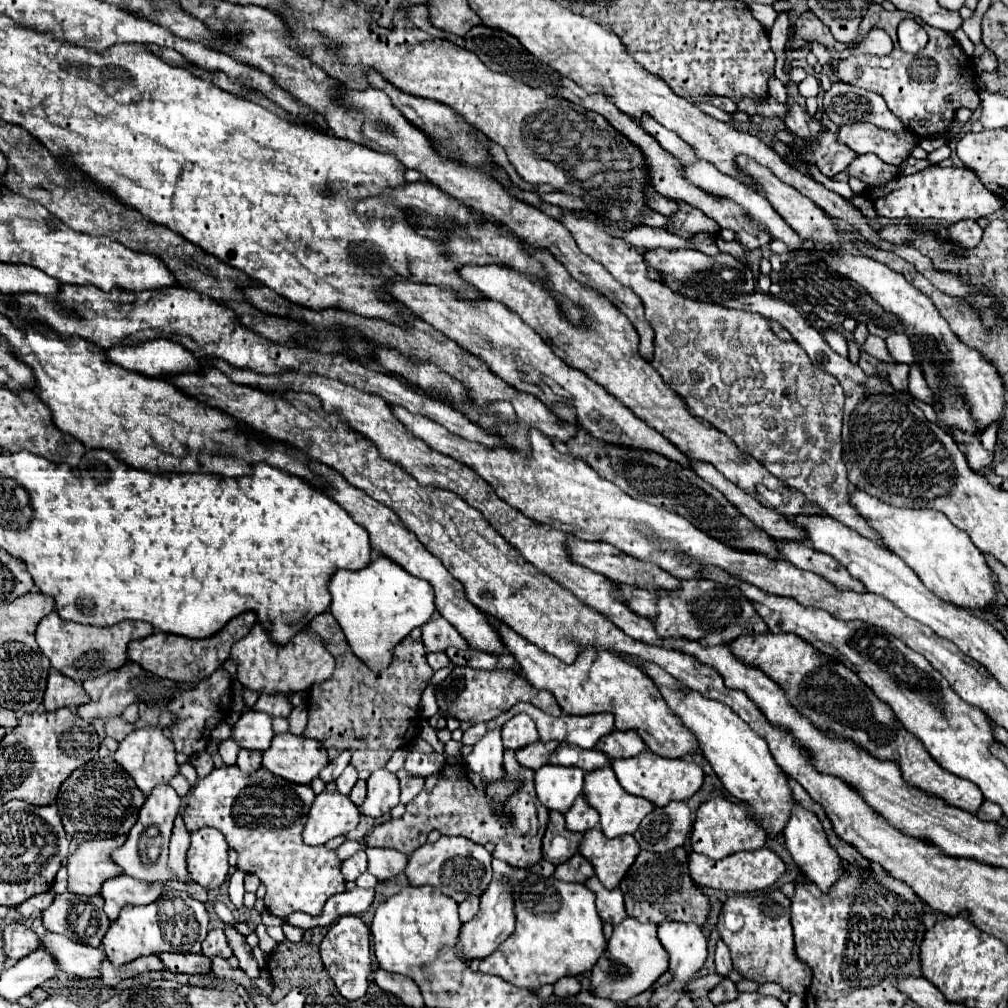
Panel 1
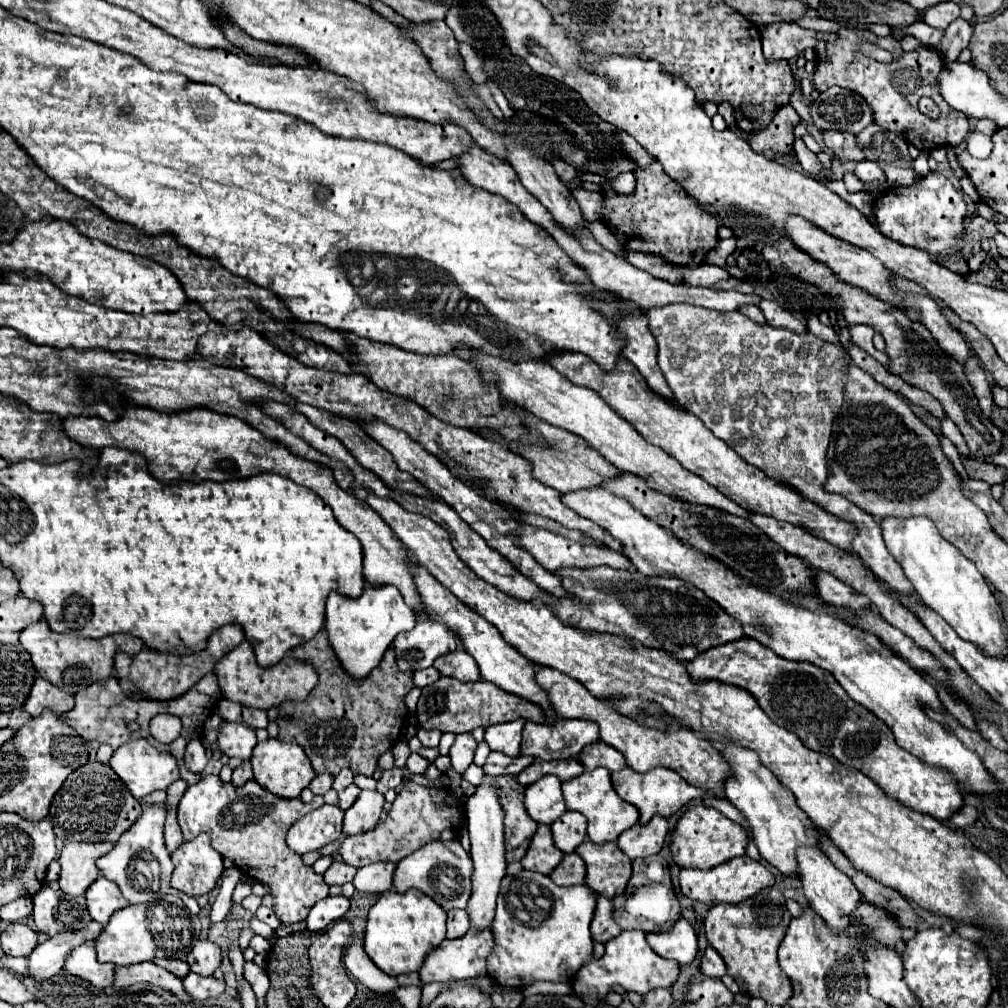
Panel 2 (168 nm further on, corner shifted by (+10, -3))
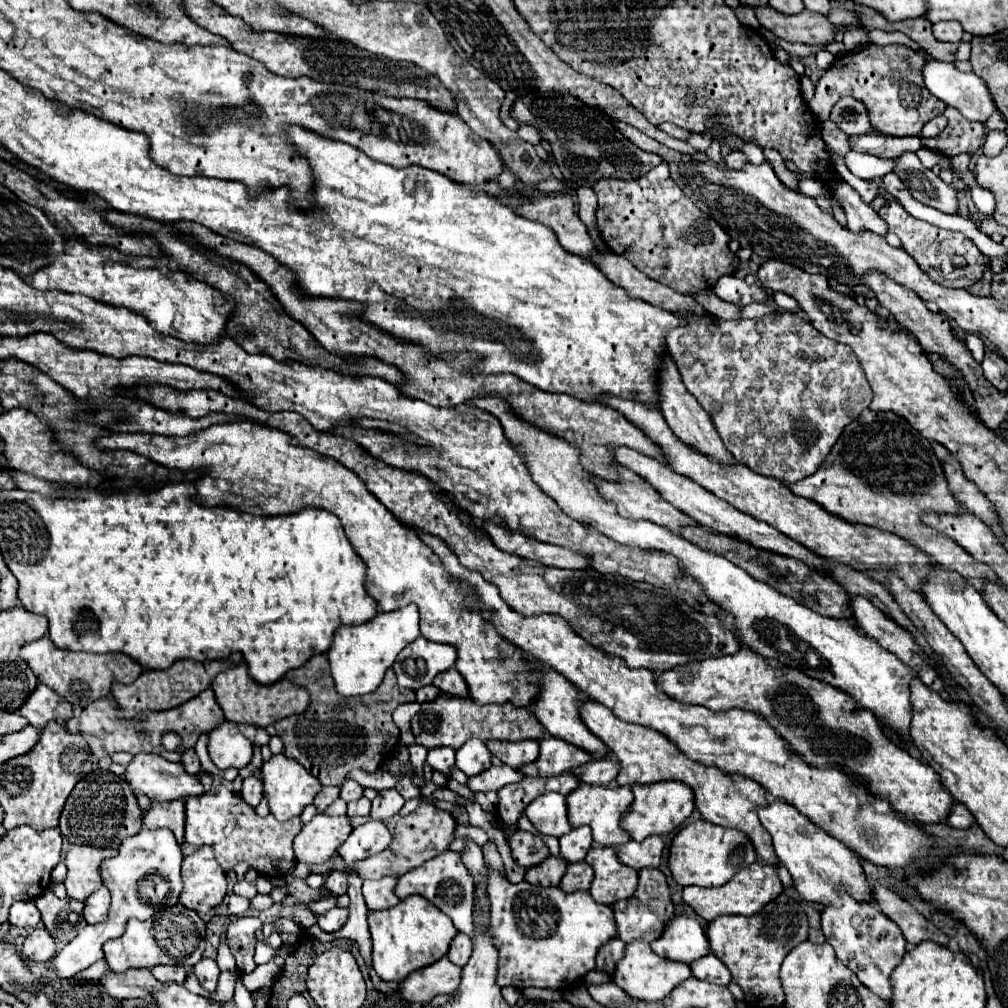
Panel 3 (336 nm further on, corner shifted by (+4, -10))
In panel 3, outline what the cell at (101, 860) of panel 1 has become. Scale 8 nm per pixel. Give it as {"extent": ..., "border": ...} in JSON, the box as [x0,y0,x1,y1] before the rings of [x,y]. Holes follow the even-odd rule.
{"extent":[64,844,116,901],"border":[[[73,844],[66,853],[68,875],[64,879],[68,897],[76,901],[86,901],[96,889],[102,887],[100,863],[114,857],[116,849]]]}

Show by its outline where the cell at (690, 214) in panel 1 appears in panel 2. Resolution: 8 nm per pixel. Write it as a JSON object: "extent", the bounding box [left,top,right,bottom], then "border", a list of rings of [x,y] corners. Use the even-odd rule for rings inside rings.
{"extent":[602,162,718,268],"border":[[[660,162],[636,168],[634,176],[636,188],[628,196],[618,194],[610,182],[602,182],[602,222],[618,238],[624,250],[656,254],[676,266],[694,268],[704,264],[706,254],[718,244],[718,222],[714,214],[698,206],[674,180],[670,180]]]}

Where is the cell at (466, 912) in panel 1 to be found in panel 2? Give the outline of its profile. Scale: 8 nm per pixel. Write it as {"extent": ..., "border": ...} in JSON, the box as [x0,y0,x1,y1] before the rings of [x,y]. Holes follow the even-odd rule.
{"extent":[446,910,470,938],"border":[[[450,910],[448,912],[448,932],[446,938],[460,938],[468,932],[470,920],[464,910]]]}

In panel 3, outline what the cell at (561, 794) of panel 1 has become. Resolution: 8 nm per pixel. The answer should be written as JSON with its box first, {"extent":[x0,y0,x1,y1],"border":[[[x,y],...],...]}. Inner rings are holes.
{"extent":[526,793,570,837],"border":[[[558,793],[540,795],[526,807],[526,815],[530,823],[536,827],[536,831],[542,835],[562,837],[570,831],[568,807],[564,795]]]}

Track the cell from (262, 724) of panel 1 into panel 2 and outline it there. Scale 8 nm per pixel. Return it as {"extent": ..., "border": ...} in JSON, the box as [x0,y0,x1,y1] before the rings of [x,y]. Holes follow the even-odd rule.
{"extent":[218,722,256,760],"border":[[[228,722],[218,732],[218,748],[228,758],[236,756],[242,760],[250,760],[252,748],[256,746],[256,734],[246,724],[234,724]]]}

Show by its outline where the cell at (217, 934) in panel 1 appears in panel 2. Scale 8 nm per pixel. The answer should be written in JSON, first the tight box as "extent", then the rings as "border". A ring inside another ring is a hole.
{"extent":[186,940,222,976],"border":[[[198,940],[190,950],[190,954],[186,956],[186,962],[192,972],[200,976],[212,976],[222,962],[220,948],[210,940]]]}

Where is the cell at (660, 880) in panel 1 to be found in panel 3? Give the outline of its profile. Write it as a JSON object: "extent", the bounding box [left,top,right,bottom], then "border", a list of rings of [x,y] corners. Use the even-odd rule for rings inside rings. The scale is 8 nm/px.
{"extent":[612,867,674,943],"border":[[[646,867],[642,871],[638,871],[640,875],[640,883],[638,883],[638,889],[636,893],[630,897],[630,899],[624,899],[624,901],[618,901],[612,905],[614,909],[614,915],[616,915],[616,927],[618,927],[618,937],[626,943],[634,941],[634,939],[642,939],[642,941],[656,941],[666,925],[674,919],[674,905],[670,901],[670,889],[668,889],[668,883],[666,883],[666,877],[660,869],[654,869],[654,867]]]}

